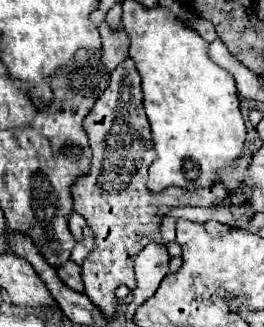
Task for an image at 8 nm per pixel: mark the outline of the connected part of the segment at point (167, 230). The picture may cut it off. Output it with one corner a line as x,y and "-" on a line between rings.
166,217
164,221
162,221
162,237
164,237
164,241
168,243
168,241
172,241
176,235
174,235
174,231
176,231
176,219
174,217

